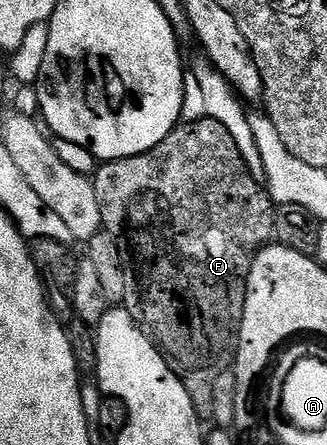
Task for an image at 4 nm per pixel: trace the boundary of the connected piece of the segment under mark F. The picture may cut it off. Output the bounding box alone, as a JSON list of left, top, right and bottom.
[91,116,277,422]

